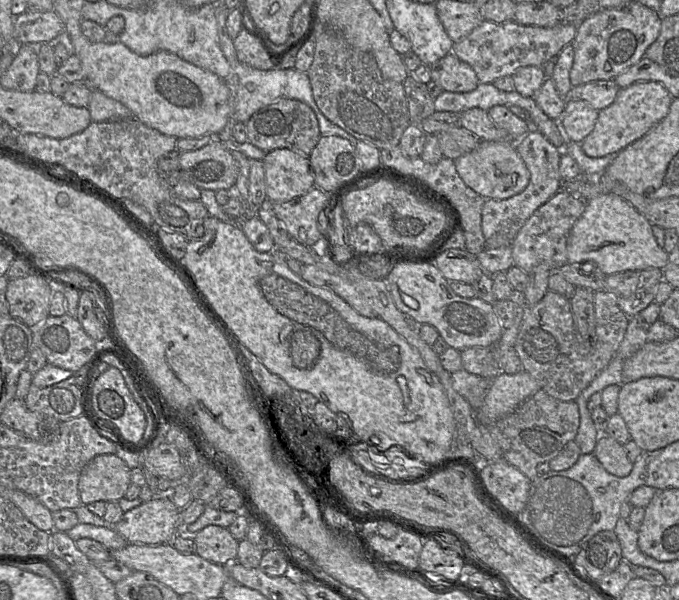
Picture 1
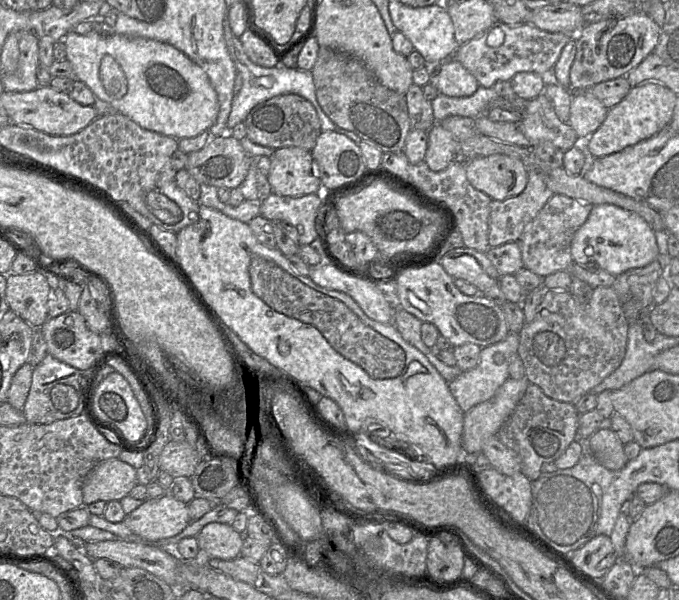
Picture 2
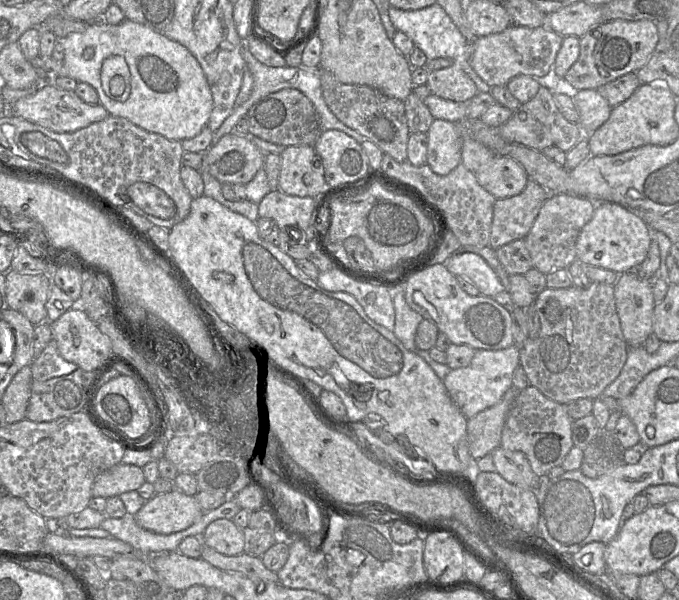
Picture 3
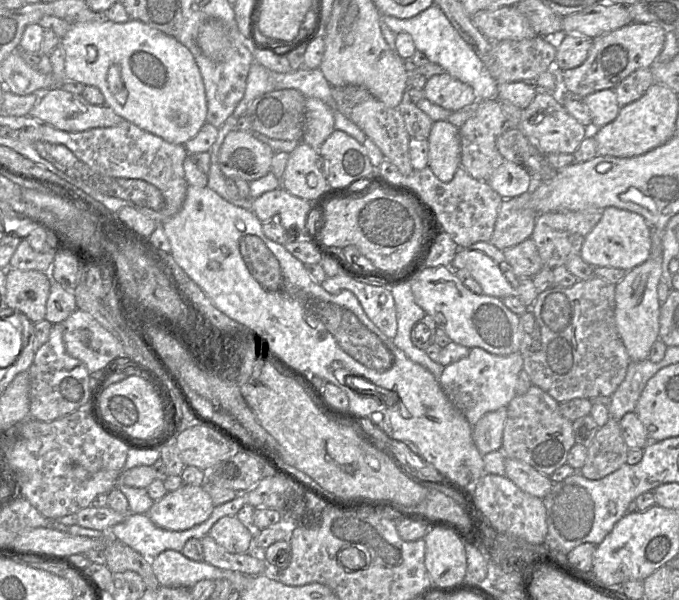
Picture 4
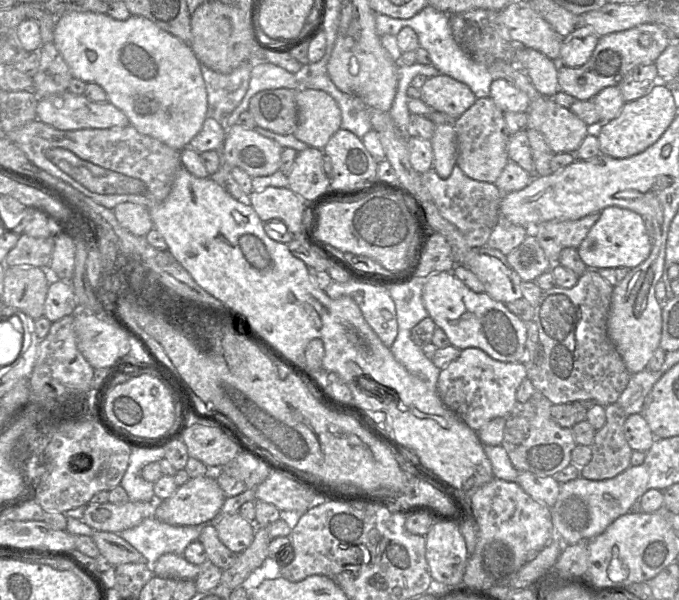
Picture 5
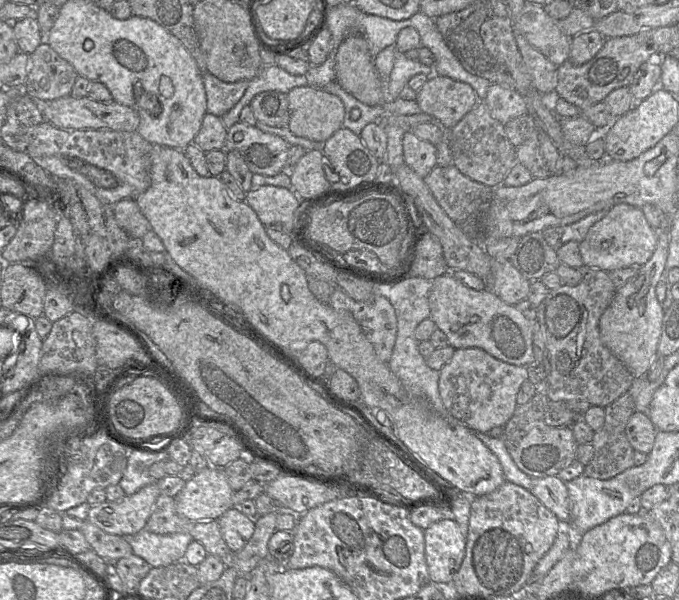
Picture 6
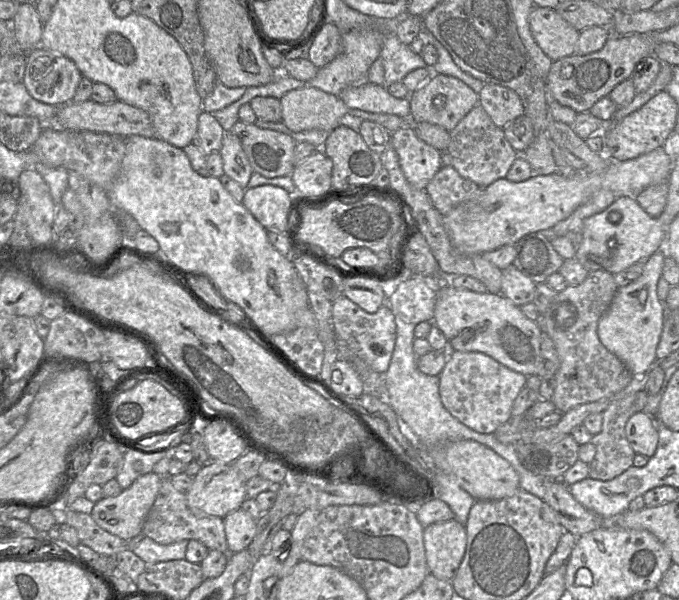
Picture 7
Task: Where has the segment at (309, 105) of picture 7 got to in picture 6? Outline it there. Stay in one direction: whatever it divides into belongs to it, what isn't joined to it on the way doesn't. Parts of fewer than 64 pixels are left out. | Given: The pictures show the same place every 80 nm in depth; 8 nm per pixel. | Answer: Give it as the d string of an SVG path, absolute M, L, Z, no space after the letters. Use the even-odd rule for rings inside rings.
M300 86L287 94L289 123L296 136L324 143L342 128L345 108L341 99L319 87Z

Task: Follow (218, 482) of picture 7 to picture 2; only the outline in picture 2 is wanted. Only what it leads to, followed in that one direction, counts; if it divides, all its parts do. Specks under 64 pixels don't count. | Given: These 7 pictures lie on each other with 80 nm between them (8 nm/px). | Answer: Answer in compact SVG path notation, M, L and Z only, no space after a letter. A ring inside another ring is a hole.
M170 493L160 497L144 500L144 502L123 520L124 524L135 534L147 542L157 542L179 534L191 522L188 511L188 503L177 500Z

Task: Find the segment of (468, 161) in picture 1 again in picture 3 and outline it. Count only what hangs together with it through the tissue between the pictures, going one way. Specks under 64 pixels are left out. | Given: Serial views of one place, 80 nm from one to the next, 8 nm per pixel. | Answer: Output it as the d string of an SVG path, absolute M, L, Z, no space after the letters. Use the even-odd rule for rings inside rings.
M494 155L475 173L478 183L496 199L520 194L528 182L525 169L514 159Z

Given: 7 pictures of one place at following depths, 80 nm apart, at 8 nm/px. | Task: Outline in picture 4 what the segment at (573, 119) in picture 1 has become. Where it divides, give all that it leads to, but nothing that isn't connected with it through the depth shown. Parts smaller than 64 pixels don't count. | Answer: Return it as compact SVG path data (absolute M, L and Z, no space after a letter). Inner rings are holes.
M603 89L580 99L591 115L591 129L600 128L615 120L621 108L614 89Z

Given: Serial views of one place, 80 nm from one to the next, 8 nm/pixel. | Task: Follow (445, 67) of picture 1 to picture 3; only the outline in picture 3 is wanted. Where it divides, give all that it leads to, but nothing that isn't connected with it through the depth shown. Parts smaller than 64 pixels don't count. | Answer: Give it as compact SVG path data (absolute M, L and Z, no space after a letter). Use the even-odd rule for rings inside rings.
M458 65L429 70L426 85L431 95L455 102L471 100L478 93L474 81Z

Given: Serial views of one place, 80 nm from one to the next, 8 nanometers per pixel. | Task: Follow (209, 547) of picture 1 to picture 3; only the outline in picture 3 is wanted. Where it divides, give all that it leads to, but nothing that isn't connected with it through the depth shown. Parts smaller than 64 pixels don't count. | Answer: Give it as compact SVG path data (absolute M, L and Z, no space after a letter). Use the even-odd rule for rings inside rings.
M216 519L211 522L202 533L201 541L227 556L239 555L245 550L244 531L231 519Z

